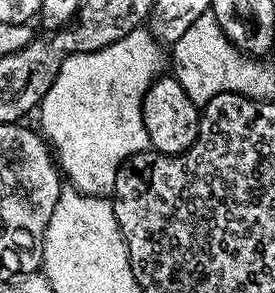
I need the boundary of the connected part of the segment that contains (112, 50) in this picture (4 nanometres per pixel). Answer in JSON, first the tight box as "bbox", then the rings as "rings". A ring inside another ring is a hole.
{"bbox":[38,27,166,197],"rings":[[[144,27],[130,31],[130,35],[110,47],[94,53],[74,53],[64,59],[60,73],[52,80],[50,91],[38,106],[38,114],[39,128],[54,146],[59,166],[67,180],[68,177],[72,180],[69,181],[71,188],[89,197],[108,197],[115,190],[116,178],[120,176],[126,162],[149,148],[148,128],[144,126],[144,97],[153,82],[165,72],[164,65],[166,69],[166,53],[161,42]]]}

